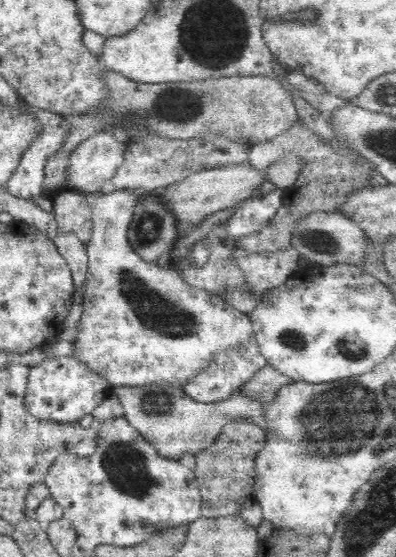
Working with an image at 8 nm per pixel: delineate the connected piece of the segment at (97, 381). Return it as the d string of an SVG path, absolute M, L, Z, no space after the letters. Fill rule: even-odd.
M73 355L50 357L37 367L29 368L25 408L32 417L57 422L79 422L84 415L92 413L113 388L98 373L91 371Z

